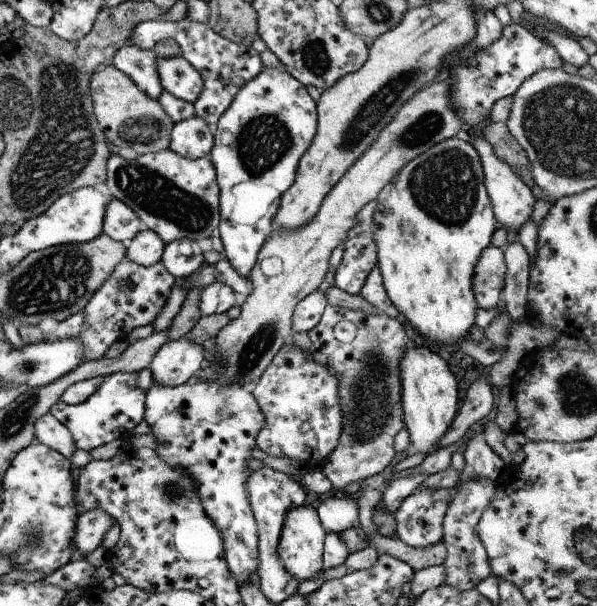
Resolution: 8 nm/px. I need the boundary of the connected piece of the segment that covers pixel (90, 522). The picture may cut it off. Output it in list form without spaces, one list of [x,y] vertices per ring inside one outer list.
[[[89,509],[89,511],[79,514],[75,537],[73,537],[77,557],[83,558],[101,546],[105,533],[114,522],[115,519],[111,515],[107,515],[103,509]]]

